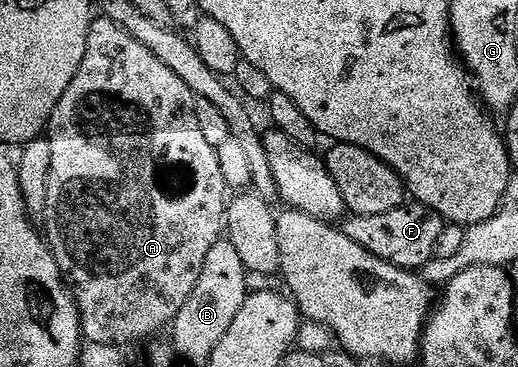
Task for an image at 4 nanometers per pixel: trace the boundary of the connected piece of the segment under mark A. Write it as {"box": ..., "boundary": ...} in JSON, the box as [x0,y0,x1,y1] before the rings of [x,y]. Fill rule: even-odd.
{"box":[44,17,228,349],"boundary":[[[98,17],[91,22],[84,61],[80,61],[80,69],[76,69],[76,77],[72,77],[68,89],[64,89],[64,97],[60,97],[56,109],[50,114],[48,138],[52,145],[52,173],[48,173],[48,209],[44,220],[44,226],[46,226],[46,231],[44,227],[44,238],[50,244],[50,251],[54,254],[54,260],[63,279],[66,281],[66,286],[74,294],[74,300],[78,306],[78,316],[82,318],[82,333],[86,343],[95,342],[101,345],[126,349],[129,343],[142,343],[145,339],[152,338],[157,331],[162,331],[165,327],[167,330],[180,313],[180,309],[184,309],[184,301],[188,301],[188,297],[192,297],[192,289],[196,289],[196,281],[200,281],[200,269],[204,269],[204,261],[212,250],[212,245],[216,245],[218,240],[223,238],[228,206],[228,188],[224,181],[224,176],[220,174],[220,161],[218,160],[217,150],[212,145],[208,145],[208,141],[204,141],[202,130],[200,130],[200,121],[196,121],[194,116],[195,102],[196,96],[193,91],[188,89],[188,85],[184,85],[184,81],[180,81],[180,77],[176,77],[176,73],[172,73],[172,69],[168,69],[168,65],[164,65],[164,61],[156,61],[154,54],[144,45],[140,45],[140,41],[136,41],[136,37],[132,37],[120,25],[113,23],[111,19]]]}

